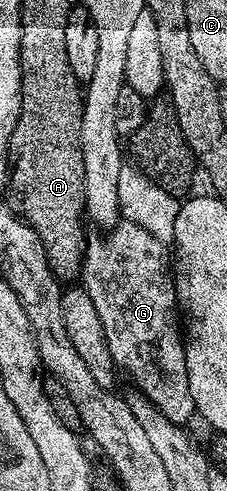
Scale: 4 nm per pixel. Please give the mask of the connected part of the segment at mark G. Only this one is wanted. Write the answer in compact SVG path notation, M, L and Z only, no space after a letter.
M122 220L118 225L109 227L105 231L103 238L91 237L88 242L88 256L82 259L82 273L80 275L80 285L90 292L92 296L92 304L96 304L96 313L100 316L100 324L104 326L104 336L108 340L108 352L112 354L112 360L115 367L120 368L138 385L137 393L146 401L155 406L161 414L168 416L168 420L179 424L186 424L190 417L195 417L194 401L190 395L188 388L188 364L186 363L186 344L184 341L184 330L180 325L180 311L178 309L178 297L176 296L176 288L174 287L174 272L172 269L172 254L168 249L167 243L156 240L156 236L152 236L148 232L144 232L144 228L140 228L138 224Z

